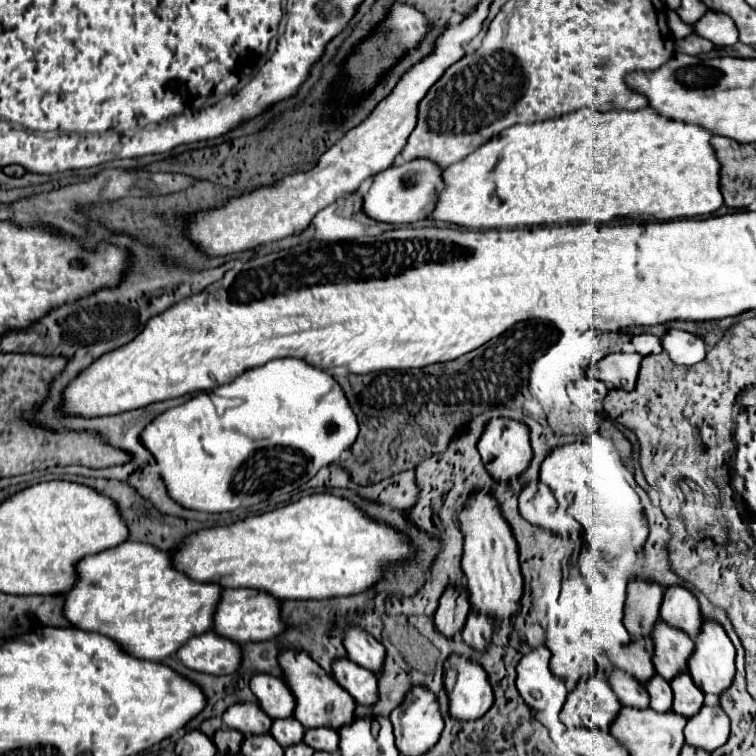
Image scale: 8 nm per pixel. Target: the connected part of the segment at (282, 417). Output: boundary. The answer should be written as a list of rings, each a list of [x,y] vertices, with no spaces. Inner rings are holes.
[[[279,358],[247,370],[247,374],[221,386],[219,394],[239,400],[239,406],[219,414],[213,400],[207,394],[199,394],[163,412],[141,434],[143,444],[157,458],[169,496],[191,510],[231,512],[293,492],[323,466],[339,462],[339,456],[355,442],[359,432],[357,414],[345,398],[341,384],[329,372],[297,358]]]

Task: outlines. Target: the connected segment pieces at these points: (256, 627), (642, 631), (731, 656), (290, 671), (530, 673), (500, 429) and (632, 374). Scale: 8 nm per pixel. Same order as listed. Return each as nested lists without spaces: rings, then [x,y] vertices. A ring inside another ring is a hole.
[[[225,590],[215,614],[213,628],[217,634],[239,644],[275,638],[283,632],[283,616],[279,614],[279,604],[283,604],[279,598],[271,598],[271,594],[259,594],[257,590]]]
[[[631,582],[625,602],[625,628],[633,638],[651,638],[659,608],[663,602],[663,588],[649,582]]]
[[[703,622],[695,650],[689,658],[689,674],[705,694],[723,694],[735,678],[735,648],[723,628]]]
[[[281,652],[279,664],[285,672],[285,680],[295,694],[297,708],[295,708],[295,718],[305,726],[305,728],[333,728],[341,730],[343,726],[355,722],[355,700],[351,694],[347,694],[321,666],[317,666],[305,652]]]
[[[539,646],[535,650],[531,650],[529,654],[525,654],[519,664],[517,664],[517,690],[521,694],[521,698],[527,702],[527,706],[533,710],[535,718],[547,726],[549,730],[557,728],[559,722],[559,712],[563,708],[563,702],[567,698],[567,686],[563,684],[561,678],[553,676],[549,670],[549,650],[545,646]]]
[[[507,418],[491,420],[477,448],[487,472],[497,482],[505,483],[519,477],[533,456],[527,426]]]
[[[609,354],[589,368],[589,376],[605,382],[611,390],[635,390],[641,360],[641,354]]]

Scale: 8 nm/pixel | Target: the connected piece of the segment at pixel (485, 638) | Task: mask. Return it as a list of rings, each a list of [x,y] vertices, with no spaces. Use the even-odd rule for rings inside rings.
[[[471,612],[467,616],[467,622],[465,622],[465,628],[463,628],[461,636],[463,636],[463,642],[467,646],[483,652],[491,642],[491,634],[493,634],[491,618],[485,618],[485,616],[479,616],[479,614]]]

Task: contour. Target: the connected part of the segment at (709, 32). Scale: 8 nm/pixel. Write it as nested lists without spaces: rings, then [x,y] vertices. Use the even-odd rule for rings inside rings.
[[[709,10],[697,24],[695,32],[707,40],[711,40],[715,46],[733,46],[739,42],[739,32],[735,22],[721,12]]]

